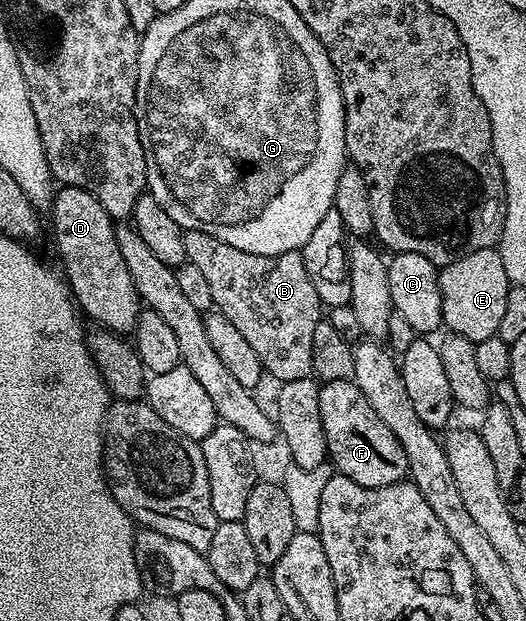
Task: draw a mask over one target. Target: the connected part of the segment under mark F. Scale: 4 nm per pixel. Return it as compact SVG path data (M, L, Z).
M352 380L323 383L318 396L318 412L322 412L322 432L326 432L328 458L339 473L366 488L382 488L408 478L406 452L402 452L402 444L398 444L394 432L378 420L378 412L370 408L370 400L362 396Z

